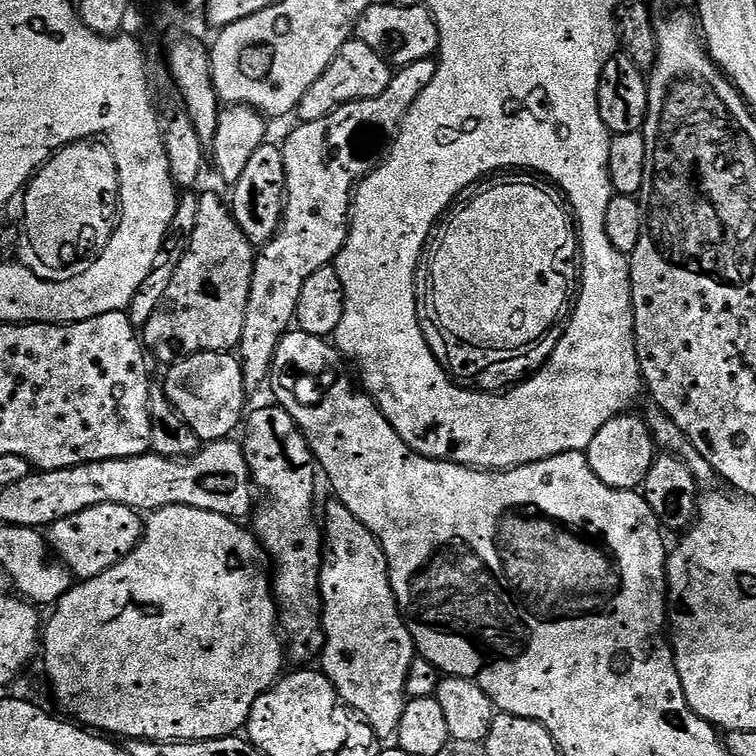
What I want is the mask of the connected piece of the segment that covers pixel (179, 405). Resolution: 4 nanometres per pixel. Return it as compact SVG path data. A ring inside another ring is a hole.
M195 352L167 365L165 372L168 373L164 376L162 387L166 398L178 410L178 414L186 418L190 430L194 430L202 442L229 439L232 431L241 427L246 416L246 389L242 366L232 352Z

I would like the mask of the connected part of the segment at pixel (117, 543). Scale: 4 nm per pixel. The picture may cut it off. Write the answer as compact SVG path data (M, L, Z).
M103 504L57 520L50 528L50 547L67 564L73 577L89 580L110 570L119 560L126 559L143 534L141 513L126 506Z

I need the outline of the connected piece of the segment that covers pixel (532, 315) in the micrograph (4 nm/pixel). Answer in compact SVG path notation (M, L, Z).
M496 174L471 184L462 190L454 203L437 223L426 249L426 268L428 264L428 289L422 292L422 315L420 325L426 342L435 354L436 361L445 368L453 380L463 387L482 392L499 393L523 381L525 377L543 368L544 363L552 356L552 351L564 333L564 325L574 307L574 289L578 284L578 232L574 227L573 217L563 203L559 204L536 178L523 180L520 174Z

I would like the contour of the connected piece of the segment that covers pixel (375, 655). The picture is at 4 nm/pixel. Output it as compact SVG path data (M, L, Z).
M332 498L324 508L322 516L322 535L326 541L324 565L320 568L320 602L324 617L324 650L322 671L336 687L336 695L345 705L349 704L357 712L359 719L374 730L382 742L393 739L402 722L404 708L408 704L406 678L410 666L417 658L416 644L408 629L394 590L390 586L390 574L386 554L374 534L346 510L339 500Z

